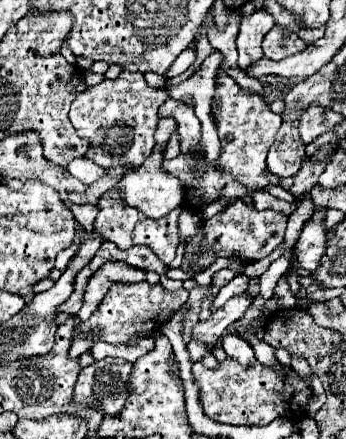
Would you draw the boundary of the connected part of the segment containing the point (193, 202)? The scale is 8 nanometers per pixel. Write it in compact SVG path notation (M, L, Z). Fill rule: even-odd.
M220 73L216 77L216 95L214 95L214 117L216 117L216 129L220 135L222 151L220 151L220 165L222 171L216 171L208 167L204 181L200 185L200 191L186 191L186 205L192 209L198 209L206 205L208 201L216 199L220 195L220 189L230 181L236 179L238 183L246 185L248 189L262 189L268 179L264 179L266 171L266 153L270 145L274 143L274 135L278 133L282 125L282 117L272 113L264 97L258 97L256 93L246 93L232 77L226 73Z

